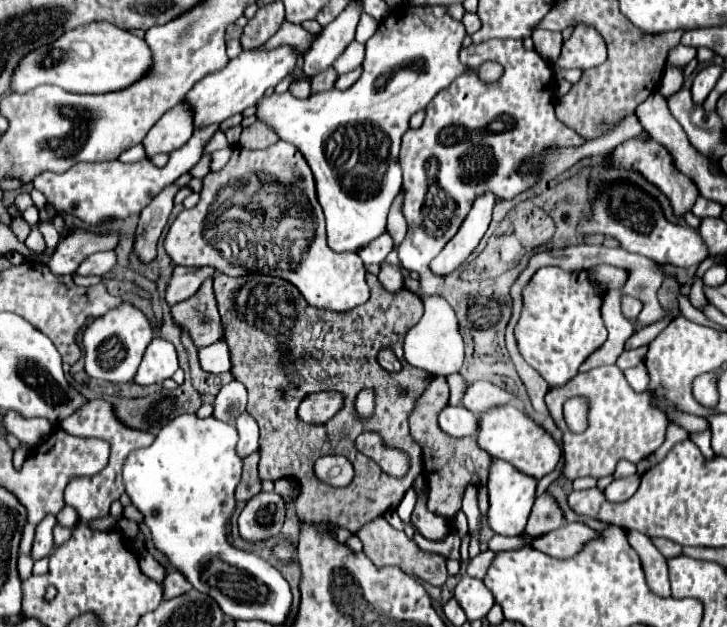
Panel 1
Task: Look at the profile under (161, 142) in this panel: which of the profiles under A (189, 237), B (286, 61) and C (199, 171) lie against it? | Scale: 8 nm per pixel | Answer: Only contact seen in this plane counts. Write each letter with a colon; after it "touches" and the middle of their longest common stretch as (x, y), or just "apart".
A: apart
B: touches (191, 114)
C: apart

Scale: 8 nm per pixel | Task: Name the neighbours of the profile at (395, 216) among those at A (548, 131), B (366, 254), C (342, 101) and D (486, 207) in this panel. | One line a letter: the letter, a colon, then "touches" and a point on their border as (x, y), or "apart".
A: touches (405, 221)
B: touches (391, 238)
C: touches (388, 212)
D: apart

